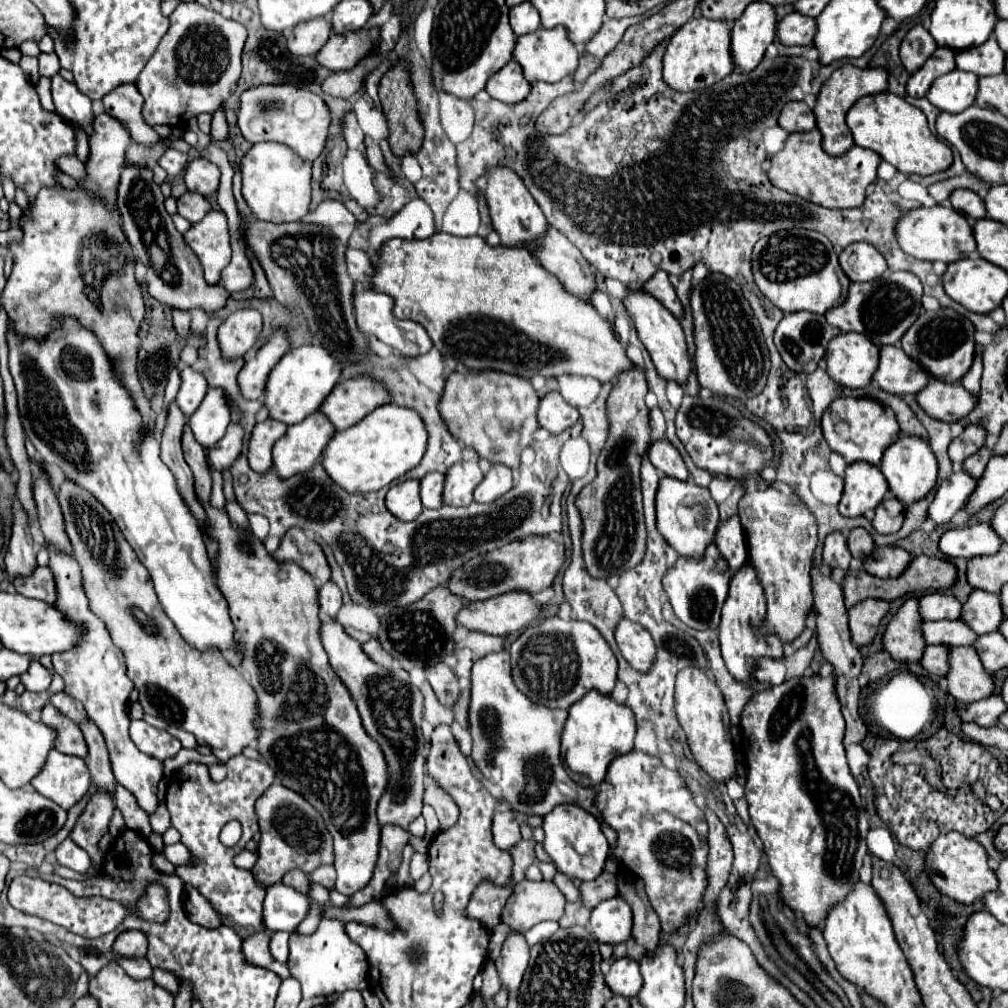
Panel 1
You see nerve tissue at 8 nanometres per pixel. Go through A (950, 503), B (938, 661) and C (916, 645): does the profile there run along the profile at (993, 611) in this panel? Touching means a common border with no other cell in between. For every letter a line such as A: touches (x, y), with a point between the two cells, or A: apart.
A: apart
B: apart
C: apart

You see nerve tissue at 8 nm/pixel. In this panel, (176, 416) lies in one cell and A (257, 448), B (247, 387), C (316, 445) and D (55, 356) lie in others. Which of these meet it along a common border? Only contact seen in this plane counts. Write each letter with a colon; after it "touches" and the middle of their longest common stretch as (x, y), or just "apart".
A: apart
B: apart
C: apart
D: touches (177, 485)

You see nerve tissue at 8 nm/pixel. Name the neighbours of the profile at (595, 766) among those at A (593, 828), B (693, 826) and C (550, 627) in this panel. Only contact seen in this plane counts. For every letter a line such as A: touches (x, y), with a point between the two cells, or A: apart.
A: apart
B: touches (612, 762)
C: touches (586, 693)

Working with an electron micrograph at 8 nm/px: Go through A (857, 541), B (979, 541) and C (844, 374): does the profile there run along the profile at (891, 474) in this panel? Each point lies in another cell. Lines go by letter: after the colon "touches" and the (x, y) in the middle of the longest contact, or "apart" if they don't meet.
A: apart
B: apart
C: apart

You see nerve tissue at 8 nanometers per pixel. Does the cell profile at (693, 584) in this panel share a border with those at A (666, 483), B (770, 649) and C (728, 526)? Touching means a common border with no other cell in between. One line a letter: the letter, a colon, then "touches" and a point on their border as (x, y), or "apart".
A: touches (694, 557)
B: touches (724, 601)
C: touches (722, 557)

